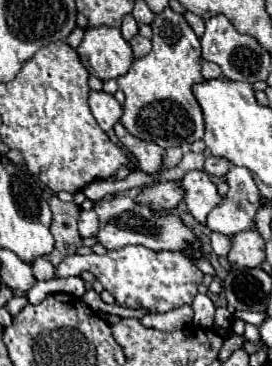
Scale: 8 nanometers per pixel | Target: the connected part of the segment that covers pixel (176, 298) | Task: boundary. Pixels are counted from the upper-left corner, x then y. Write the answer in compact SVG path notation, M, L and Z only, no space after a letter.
M124 246L118 250L108 250L104 256L66 256L58 266L54 266L56 278L80 276L82 270L92 272L114 298L116 304L128 308L150 308L152 312L168 312L184 304L192 304L198 294L198 284L202 282L202 272L182 254L174 250L146 250L146 246Z

